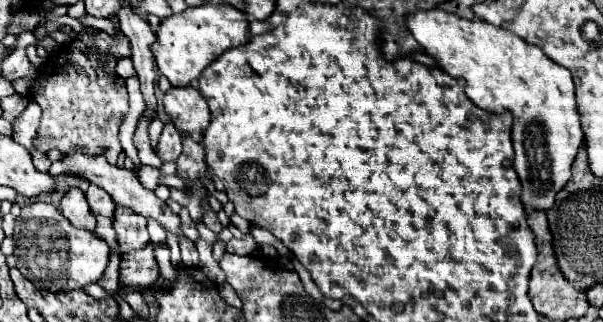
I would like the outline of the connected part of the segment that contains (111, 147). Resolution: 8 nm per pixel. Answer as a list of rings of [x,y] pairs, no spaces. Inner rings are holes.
[[[116,16],[110,20],[116,26],[116,34],[100,30],[96,34],[82,32],[40,68],[40,72],[48,74],[40,76],[28,94],[42,108],[42,122],[34,136],[36,150],[48,152],[58,148],[70,156],[74,148],[80,148],[86,156],[106,154],[106,160],[116,166],[116,158],[122,152],[118,128],[128,112],[128,92],[124,84],[118,84],[120,76],[116,74],[116,64],[120,58],[130,56],[130,44],[120,32]]]

